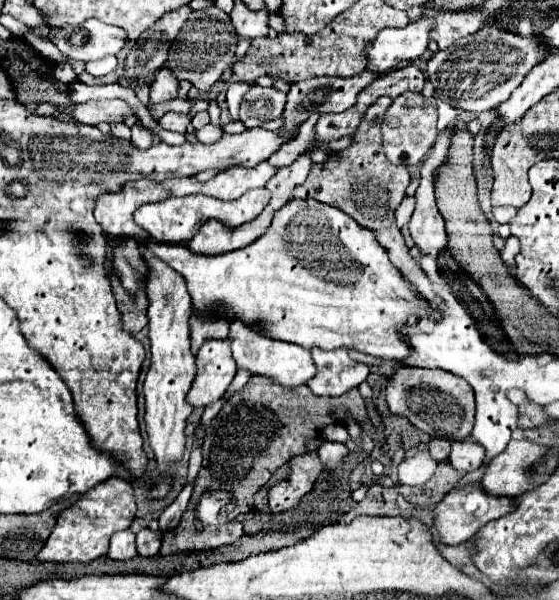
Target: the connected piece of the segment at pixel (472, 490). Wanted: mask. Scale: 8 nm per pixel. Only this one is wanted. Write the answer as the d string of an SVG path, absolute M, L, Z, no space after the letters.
M476 482L466 484L464 488L452 490L436 504L436 508L432 512L434 526L438 528L438 540L444 544L462 544L466 540L470 540L486 522L508 514L512 508L514 508L514 504L510 502L510 498L496 498L490 494L484 494L480 484L476 484Z

